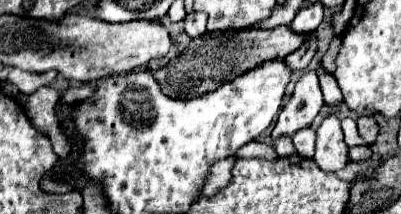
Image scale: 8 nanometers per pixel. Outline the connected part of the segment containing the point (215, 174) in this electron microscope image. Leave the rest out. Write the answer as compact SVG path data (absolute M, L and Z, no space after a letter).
M223 158L217 160L211 168L209 168L209 176L201 188L201 196L213 196L215 192L219 192L221 188L225 188L231 182L231 168L235 164L235 158Z

